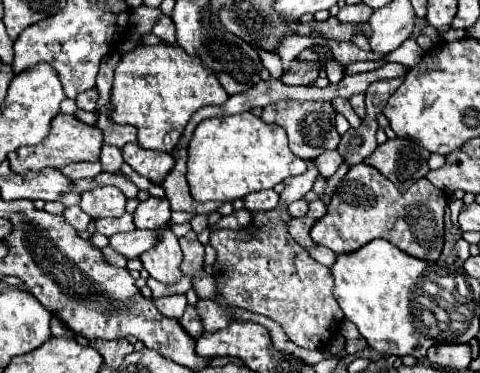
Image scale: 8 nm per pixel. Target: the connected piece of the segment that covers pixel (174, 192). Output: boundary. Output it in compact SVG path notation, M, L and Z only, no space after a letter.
M186 148L182 150L182 156L176 160L172 172L162 182L162 188L166 192L170 208L180 210L180 212L190 212L190 214L210 214L210 212L214 212L218 208L218 204L198 204L190 196L184 172L186 172Z

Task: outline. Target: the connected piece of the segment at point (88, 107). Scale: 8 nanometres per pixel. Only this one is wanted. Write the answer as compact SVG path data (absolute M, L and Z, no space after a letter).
M90 88L82 94L76 96L76 104L80 110L86 110L86 112L94 112L96 110L96 102L98 102L98 90L96 88Z

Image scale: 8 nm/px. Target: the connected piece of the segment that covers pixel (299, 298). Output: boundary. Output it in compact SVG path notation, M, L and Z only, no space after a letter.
M308 162L308 172L302 176L286 178L280 202L268 212L250 212L252 222L238 230L216 230L210 234L210 244L216 250L216 262L212 278L216 282L214 299L200 299L196 304L204 332L216 332L228 327L234 317L231 310L242 308L278 322L286 336L300 348L324 350L330 338L338 332L344 312L340 310L332 288L334 280L330 268L316 262L308 252L294 242L288 234L288 222L292 220L288 204L302 200L316 180L314 162Z

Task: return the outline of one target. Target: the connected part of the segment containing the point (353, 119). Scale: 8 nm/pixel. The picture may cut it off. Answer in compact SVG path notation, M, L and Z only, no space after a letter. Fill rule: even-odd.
M334 98L332 100L332 106L336 112L340 112L342 116L346 116L346 120L350 122L352 128L358 128L362 124L362 120L356 116L356 112L350 108L350 102L346 98Z

